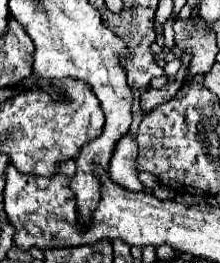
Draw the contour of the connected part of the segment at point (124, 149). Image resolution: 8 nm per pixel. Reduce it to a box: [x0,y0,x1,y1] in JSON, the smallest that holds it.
[107,133,143,191]

